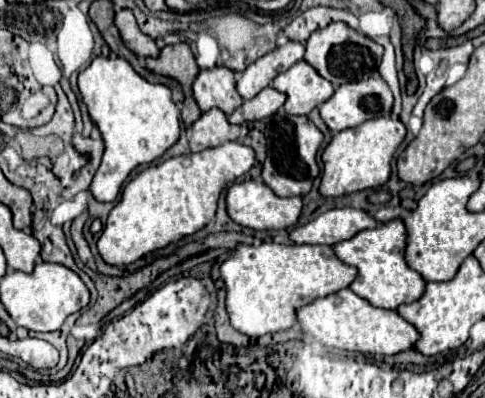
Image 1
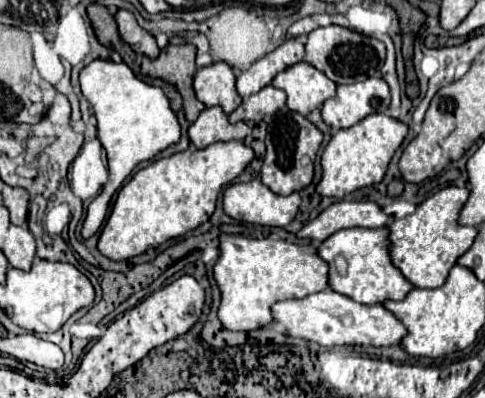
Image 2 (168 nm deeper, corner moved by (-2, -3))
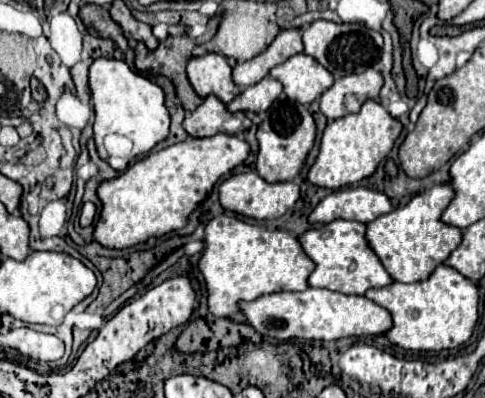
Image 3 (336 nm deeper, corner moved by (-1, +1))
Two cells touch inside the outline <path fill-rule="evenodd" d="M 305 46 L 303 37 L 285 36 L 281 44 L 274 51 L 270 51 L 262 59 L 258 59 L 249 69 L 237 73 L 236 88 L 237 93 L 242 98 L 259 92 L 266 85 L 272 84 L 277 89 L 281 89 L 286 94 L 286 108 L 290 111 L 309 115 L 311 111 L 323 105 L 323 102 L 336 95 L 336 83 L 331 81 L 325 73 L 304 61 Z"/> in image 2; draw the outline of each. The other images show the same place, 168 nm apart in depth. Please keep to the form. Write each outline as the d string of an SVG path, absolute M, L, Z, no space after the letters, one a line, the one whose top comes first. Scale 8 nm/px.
M285 36L274 51L258 59L249 69L237 73L237 93L242 98L259 92L266 85L272 84L275 76L281 71L304 61L305 46L303 37Z
M307 61L281 71L272 85L286 94L285 107L303 116L315 109L320 110L324 101L336 95L336 83Z

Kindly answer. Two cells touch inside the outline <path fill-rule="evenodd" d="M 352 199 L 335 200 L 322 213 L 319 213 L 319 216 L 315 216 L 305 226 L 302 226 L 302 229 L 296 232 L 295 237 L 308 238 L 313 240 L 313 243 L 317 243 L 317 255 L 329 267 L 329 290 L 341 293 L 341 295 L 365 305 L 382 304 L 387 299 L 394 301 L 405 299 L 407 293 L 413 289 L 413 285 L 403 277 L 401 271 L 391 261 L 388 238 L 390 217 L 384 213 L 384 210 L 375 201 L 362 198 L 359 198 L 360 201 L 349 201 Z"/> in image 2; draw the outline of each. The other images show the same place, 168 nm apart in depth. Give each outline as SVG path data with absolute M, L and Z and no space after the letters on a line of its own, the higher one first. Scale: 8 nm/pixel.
M353 198L337 199L332 204L307 222L296 232L295 237L308 238L313 243L325 241L335 231L363 227L381 228L388 226L390 217L375 202L359 198L360 201L349 201Z
M388 226L381 228L353 227L335 231L325 241L317 243L317 255L327 263L328 288L365 305L383 301L401 301L413 289L393 265L389 255Z

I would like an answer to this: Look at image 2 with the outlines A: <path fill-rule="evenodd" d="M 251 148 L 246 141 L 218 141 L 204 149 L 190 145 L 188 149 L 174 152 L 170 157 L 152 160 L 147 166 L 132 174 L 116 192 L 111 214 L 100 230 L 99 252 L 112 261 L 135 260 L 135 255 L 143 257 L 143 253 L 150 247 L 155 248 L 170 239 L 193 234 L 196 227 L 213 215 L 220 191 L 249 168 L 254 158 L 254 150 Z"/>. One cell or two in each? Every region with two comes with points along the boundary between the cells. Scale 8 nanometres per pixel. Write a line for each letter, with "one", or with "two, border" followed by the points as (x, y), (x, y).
A: one

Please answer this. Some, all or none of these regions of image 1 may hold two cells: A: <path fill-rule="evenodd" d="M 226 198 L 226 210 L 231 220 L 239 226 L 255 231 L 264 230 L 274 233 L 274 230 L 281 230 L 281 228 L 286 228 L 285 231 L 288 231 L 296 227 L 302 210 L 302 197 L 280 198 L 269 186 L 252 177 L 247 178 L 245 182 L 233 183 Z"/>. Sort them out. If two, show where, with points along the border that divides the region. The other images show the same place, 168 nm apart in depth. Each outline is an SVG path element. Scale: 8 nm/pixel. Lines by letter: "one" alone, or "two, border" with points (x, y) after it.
A: one

